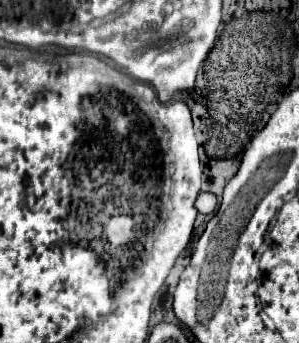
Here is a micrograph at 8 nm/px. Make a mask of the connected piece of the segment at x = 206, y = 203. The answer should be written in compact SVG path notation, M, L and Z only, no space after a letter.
M201 192L199 198L197 198L197 202L195 202L195 208L197 208L199 214L211 214L217 208L217 200L209 192Z

